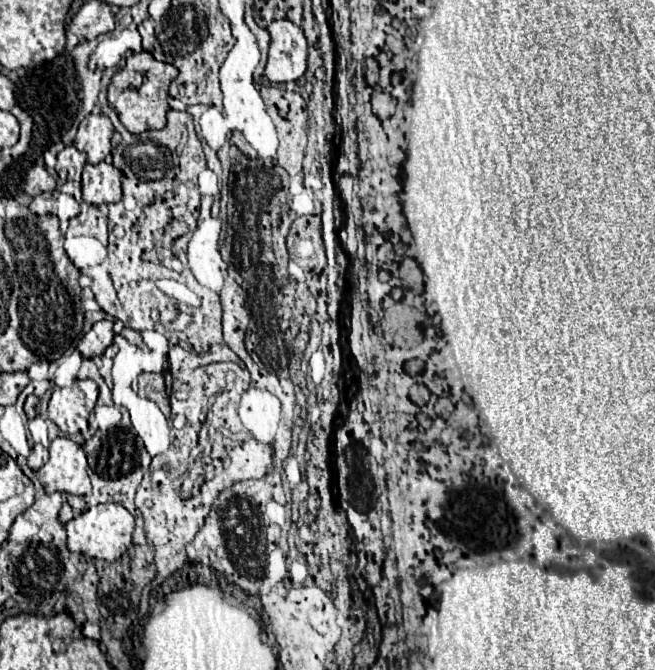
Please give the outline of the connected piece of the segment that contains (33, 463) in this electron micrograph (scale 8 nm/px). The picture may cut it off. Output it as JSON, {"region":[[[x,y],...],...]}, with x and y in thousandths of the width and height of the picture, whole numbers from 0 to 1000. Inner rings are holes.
{"region":[[[53,663],[47,669],[47,678],[41,681],[41,693],[44,693],[47,701],[60,701],[66,696],[69,684],[72,684],[72,669],[66,669],[63,663]]]}

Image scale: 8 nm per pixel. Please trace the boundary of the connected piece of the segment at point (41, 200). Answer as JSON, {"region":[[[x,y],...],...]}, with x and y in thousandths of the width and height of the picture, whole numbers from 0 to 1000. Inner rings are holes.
{"region":[[[90,284],[53,293],[50,301],[44,304],[44,313],[50,319],[84,319],[90,322],[90,328],[108,328],[124,319],[121,301],[111,293],[96,290]]]}

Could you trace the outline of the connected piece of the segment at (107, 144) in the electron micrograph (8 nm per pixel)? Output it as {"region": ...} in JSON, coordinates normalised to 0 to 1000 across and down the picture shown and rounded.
{"region":[[[136,170],[118,194],[115,221],[133,230],[133,242],[145,245],[169,230],[169,203],[176,191],[160,170]]]}

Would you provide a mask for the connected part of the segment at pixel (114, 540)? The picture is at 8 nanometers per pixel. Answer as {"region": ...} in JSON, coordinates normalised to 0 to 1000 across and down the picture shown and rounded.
{"region":[[[151,752],[151,755],[142,755],[139,761],[127,764],[124,770],[105,776],[99,782],[99,788],[102,788],[102,815],[108,824],[127,824],[127,827],[136,827],[139,833],[176,839],[203,812],[200,800],[203,800],[203,788],[206,788],[206,773],[197,761],[191,761],[182,752]]]}

